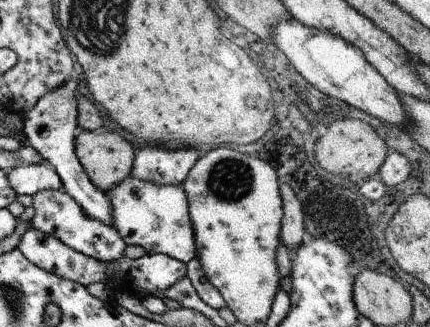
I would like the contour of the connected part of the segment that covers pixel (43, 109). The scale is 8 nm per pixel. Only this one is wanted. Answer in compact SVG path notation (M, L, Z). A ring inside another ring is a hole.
M68 77L58 88L44 93L30 110L22 115L21 131L25 134L26 144L30 145L42 158L50 164L59 176L62 190L68 193L91 219L111 224L110 203L104 193L96 188L79 165L74 152L74 132L77 126L77 80Z

